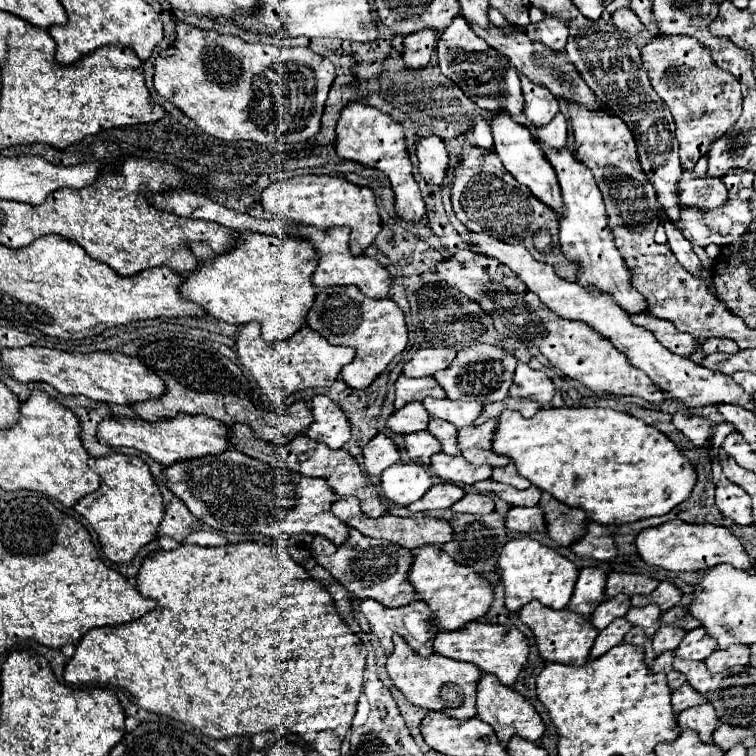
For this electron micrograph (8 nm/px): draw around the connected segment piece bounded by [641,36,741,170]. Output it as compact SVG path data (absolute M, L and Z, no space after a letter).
M653 36L643 48L641 48L641 62L643 70L649 72L649 80L659 94L663 102L667 102L673 120L675 120L675 138L679 142L679 154L681 154L681 166L685 170L691 170L697 160L709 150L709 144L723 136L735 120L741 116L741 84L731 76L729 72L723 72L721 68L715 68L711 60L711 52L699 44L699 40L691 36Z

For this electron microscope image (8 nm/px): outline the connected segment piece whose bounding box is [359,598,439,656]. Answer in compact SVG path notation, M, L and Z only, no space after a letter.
M367 598L361 602L359 610L367 618L375 636L391 638L393 634L399 634L417 654L433 654L433 640L439 628L431 624L433 614L429 612L427 604L423 604L423 600L413 600L401 608L387 608L377 600Z

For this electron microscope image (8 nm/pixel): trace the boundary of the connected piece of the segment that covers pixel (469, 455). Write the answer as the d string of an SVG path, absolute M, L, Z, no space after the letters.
M469 448L467 452L463 452L463 458L467 458L471 464L491 464L493 468L505 466L511 462L505 456L497 456L491 450L481 450L481 448Z

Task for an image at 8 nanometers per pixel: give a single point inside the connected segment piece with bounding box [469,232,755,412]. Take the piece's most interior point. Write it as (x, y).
(693, 385)

